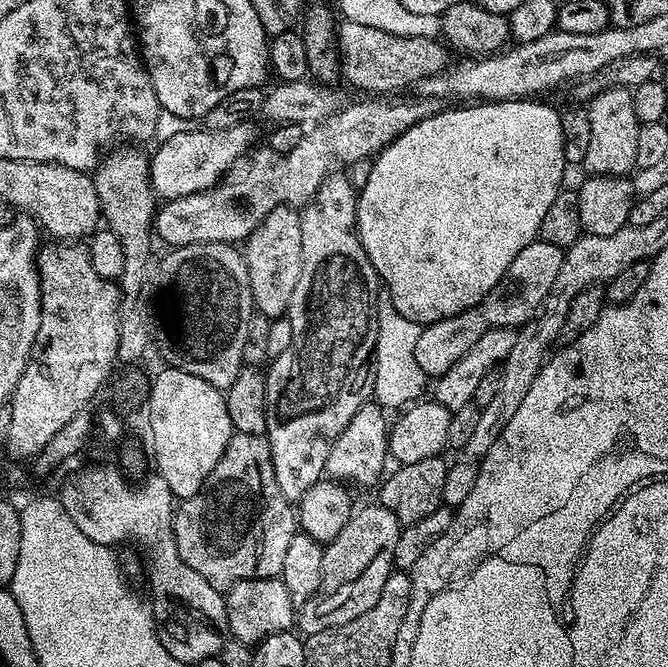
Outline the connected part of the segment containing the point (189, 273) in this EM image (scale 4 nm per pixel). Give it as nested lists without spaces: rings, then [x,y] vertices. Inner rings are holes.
[[[182,244],[169,252],[172,253],[160,264],[158,344],[160,340],[163,363],[227,390],[245,367],[242,346],[246,346],[246,326],[254,311],[248,266],[243,255],[230,244]]]

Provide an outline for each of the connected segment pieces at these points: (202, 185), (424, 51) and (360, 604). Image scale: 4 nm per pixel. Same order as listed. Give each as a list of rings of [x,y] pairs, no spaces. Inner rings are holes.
[[[245,122],[230,130],[195,130],[175,134],[159,145],[157,152],[150,156],[152,169],[152,189],[161,201],[189,196],[195,192],[205,192],[219,184],[225,172],[231,170],[238,158],[242,158],[257,143],[255,123]]]
[[[344,20],[336,29],[335,47],[343,79],[348,79],[347,83],[353,89],[361,88],[364,94],[396,94],[399,88],[411,89],[419,79],[436,75],[449,67],[449,49],[437,40],[432,36],[399,36],[374,26]]]
[[[378,502],[353,511],[346,526],[338,530],[333,540],[327,541],[322,558],[322,582],[318,590],[307,602],[299,605],[295,613],[295,627],[305,637],[351,622],[378,602],[388,576],[394,571],[395,546],[401,529],[400,519]]]

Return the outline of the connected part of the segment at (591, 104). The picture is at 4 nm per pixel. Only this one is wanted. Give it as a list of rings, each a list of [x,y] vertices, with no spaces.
[[[607,88],[587,101],[590,118],[590,146],[586,146],[583,167],[594,176],[628,176],[636,168],[640,120],[634,114],[632,94],[626,88]]]

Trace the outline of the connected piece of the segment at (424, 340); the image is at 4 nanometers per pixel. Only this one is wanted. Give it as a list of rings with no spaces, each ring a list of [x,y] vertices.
[[[538,238],[530,246],[526,246],[526,250],[522,250],[522,254],[514,258],[514,262],[510,262],[507,276],[498,282],[496,289],[482,303],[470,310],[462,310],[462,314],[423,325],[418,334],[418,346],[414,346],[414,358],[418,358],[418,366],[422,366],[425,377],[435,378],[446,374],[446,370],[450,370],[454,362],[464,357],[466,350],[476,347],[478,338],[482,338],[486,330],[516,330],[526,323],[534,310],[542,306],[542,298],[550,294],[550,286],[554,286],[554,278],[558,278],[558,270],[562,270],[564,254],[565,249]]]

